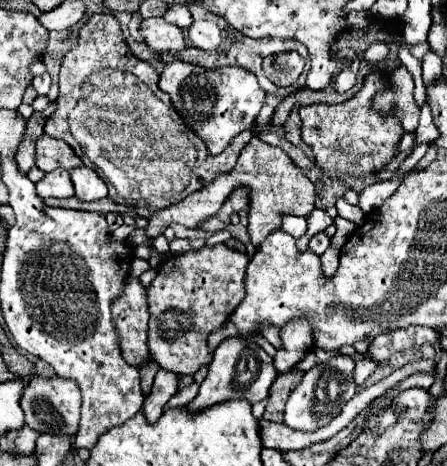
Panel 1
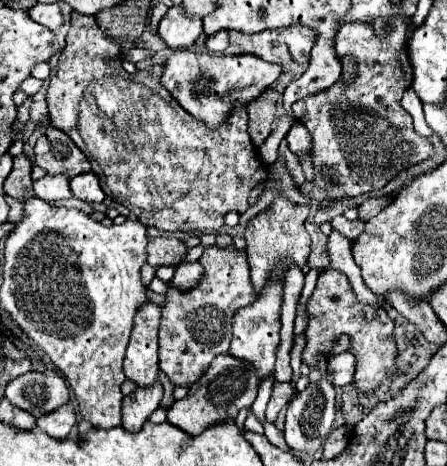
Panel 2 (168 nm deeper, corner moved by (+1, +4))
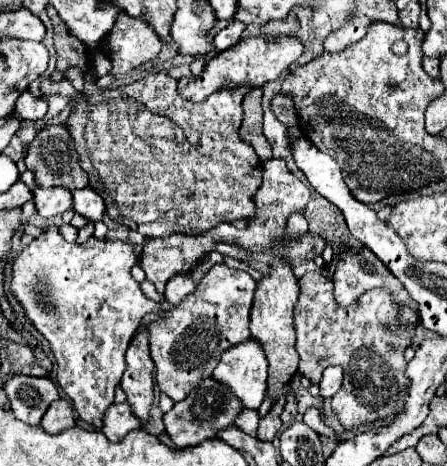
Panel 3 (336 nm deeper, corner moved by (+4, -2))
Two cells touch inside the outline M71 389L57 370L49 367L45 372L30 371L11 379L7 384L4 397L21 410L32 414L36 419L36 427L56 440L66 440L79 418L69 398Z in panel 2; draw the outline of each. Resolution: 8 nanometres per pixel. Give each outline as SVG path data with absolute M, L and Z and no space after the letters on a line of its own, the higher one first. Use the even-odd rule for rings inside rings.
M49 367L45 372L30 371L11 379L4 397L36 419L70 403L70 394L64 377Z
M70 402L49 414L45 414L45 416L36 418L36 427L56 440L66 440L79 420L76 415L76 410Z

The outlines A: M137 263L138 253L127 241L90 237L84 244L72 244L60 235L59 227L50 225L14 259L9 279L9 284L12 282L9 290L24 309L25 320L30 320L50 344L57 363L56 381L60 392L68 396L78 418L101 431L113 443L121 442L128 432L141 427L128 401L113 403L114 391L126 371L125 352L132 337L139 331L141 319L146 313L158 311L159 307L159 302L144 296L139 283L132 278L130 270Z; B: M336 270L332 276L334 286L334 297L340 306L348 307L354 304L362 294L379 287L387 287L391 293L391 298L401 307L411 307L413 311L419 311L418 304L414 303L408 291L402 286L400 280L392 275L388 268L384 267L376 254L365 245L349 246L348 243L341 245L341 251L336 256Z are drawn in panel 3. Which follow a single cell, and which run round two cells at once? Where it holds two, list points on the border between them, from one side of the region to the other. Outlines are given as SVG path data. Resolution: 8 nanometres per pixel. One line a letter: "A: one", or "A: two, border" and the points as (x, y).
A: two, border (112, 402), (103, 412), (101, 430)
B: one

